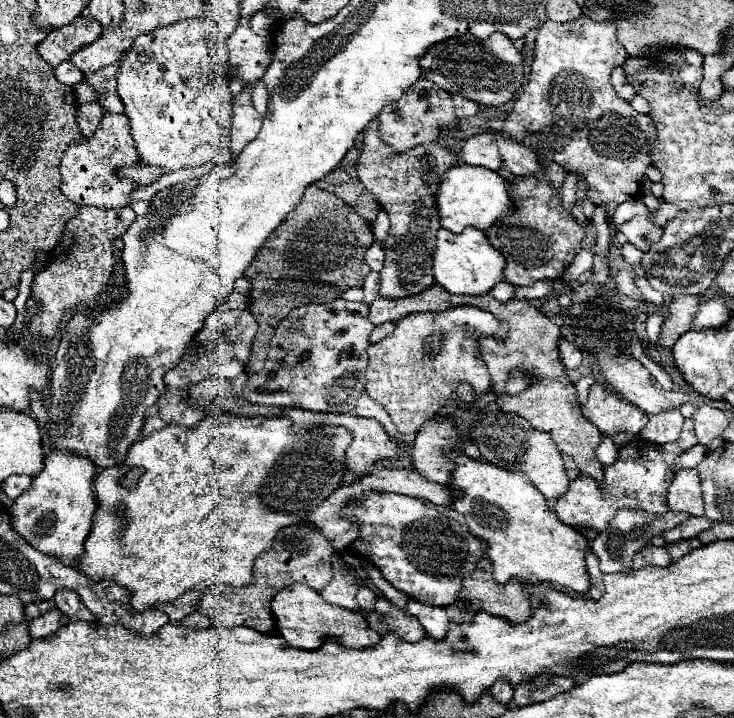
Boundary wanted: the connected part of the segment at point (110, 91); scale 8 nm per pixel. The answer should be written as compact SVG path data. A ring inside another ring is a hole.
M120 60L110 64L110 66L100 68L98 72L84 74L84 78L82 78L82 82L86 82L88 86L94 88L94 92L98 96L96 102L104 108L104 112L122 112L124 110L122 100L116 94L116 72L118 72L118 66L120 66Z

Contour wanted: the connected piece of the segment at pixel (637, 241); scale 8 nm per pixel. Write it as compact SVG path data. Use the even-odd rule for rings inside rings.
M626 200L618 204L612 216L612 226L614 230L624 232L628 242L632 242L642 252L646 252L650 244L654 244L664 232L662 226L654 224L642 200Z

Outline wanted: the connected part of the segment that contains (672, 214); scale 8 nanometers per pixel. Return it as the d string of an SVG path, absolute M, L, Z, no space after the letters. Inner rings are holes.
M662 204L662 208L658 210L658 214L656 212L652 212L652 218L658 222L658 224L664 224L666 220L672 220L672 218L676 218L678 216L678 208L676 206L670 206L670 204Z

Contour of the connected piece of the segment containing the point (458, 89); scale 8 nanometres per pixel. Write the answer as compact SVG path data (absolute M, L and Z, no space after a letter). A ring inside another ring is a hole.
M494 32L486 40L478 40L474 36L458 36L440 42L424 54L420 66L422 76L446 92L466 96L484 106L502 106L510 102L524 84L522 52L516 50L512 40L502 32Z

